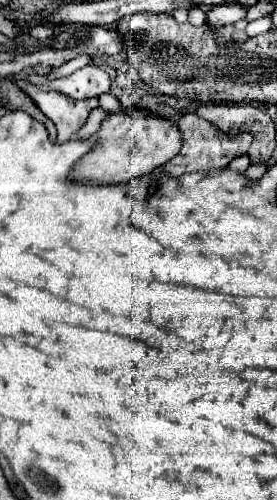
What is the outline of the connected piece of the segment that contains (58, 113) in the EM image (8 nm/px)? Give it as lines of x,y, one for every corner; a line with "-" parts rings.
16,81
16,85
28,93
38,109
56,125
58,129
58,143
70,141
78,129
88,119
90,111
98,107
98,99
86,99
86,101
74,101
68,95
62,95
58,91
40,91
36,85
26,81

